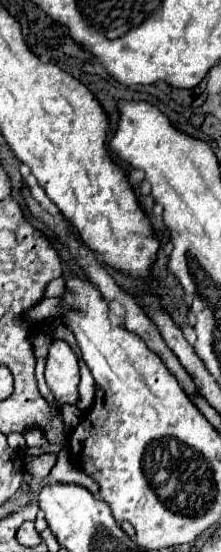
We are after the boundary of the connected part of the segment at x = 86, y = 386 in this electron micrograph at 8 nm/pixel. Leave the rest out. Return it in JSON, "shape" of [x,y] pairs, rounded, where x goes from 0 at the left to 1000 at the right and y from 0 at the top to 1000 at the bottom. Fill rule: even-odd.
{"shape":[[[403,668],[367,672],[367,694],[357,694],[357,716],[367,716],[367,723],[357,723],[357,734],[348,734],[367,748],[394,748],[412,741],[421,719],[430,719],[430,694],[403,683],[412,683]]]}

